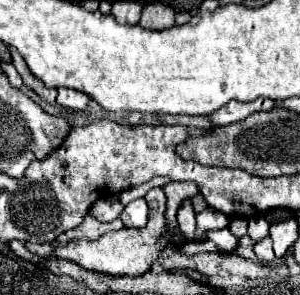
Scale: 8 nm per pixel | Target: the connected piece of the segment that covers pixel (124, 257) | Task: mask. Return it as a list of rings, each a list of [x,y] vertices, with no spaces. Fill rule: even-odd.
[[[156,187],[146,193],[145,199],[149,207],[148,223],[142,229],[134,229],[136,241],[104,241],[104,235],[96,241],[74,239],[64,247],[54,251],[54,257],[74,261],[90,271],[100,271],[106,275],[138,275],[150,269],[150,265],[158,259],[160,251],[170,245],[172,231],[166,225],[166,195],[162,187]]]

